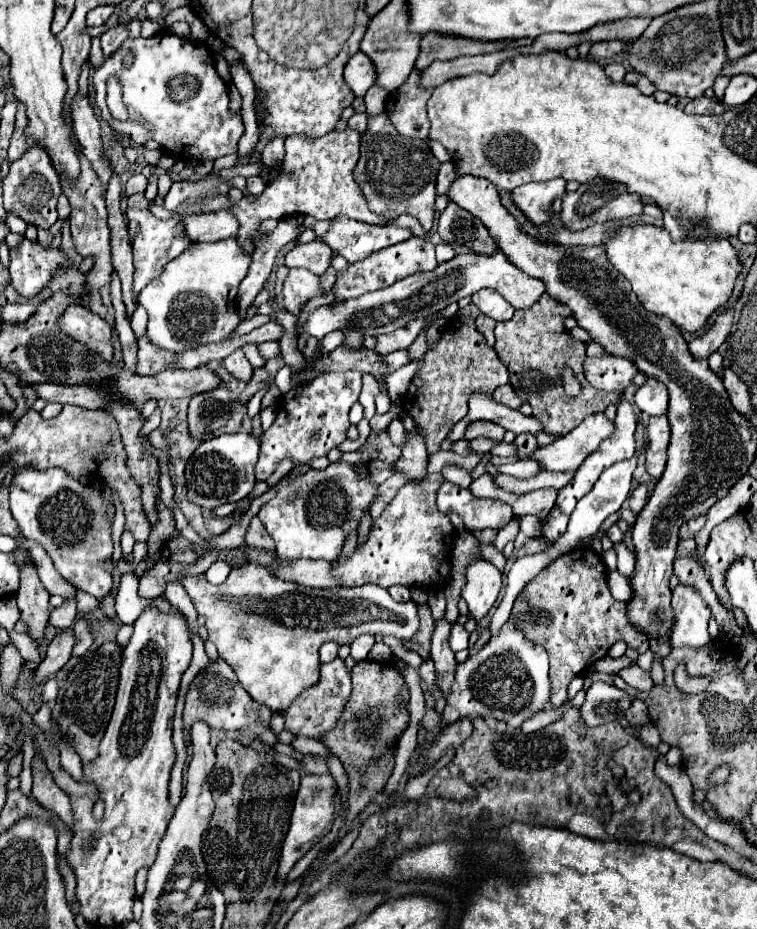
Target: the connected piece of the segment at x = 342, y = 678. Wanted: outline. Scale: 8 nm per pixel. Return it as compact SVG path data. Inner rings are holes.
M336 657L330 663L320 663L320 681L308 689L304 689L290 707L282 711L284 715L284 729L292 731L294 735L306 735L312 739L320 739L326 731L334 729L338 723L346 701L350 699L352 693L352 681L350 681L350 671L346 669L344 661Z

